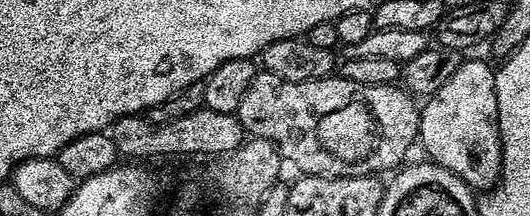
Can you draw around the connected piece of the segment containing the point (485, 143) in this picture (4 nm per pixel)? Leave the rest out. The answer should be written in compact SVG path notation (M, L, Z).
M466 59L459 70L455 70L455 74L451 74L451 78L439 86L437 93L424 101L419 112L419 144L425 147L429 155L426 157L432 163L442 164L474 190L488 190L501 179L501 135L497 129L494 65Z

